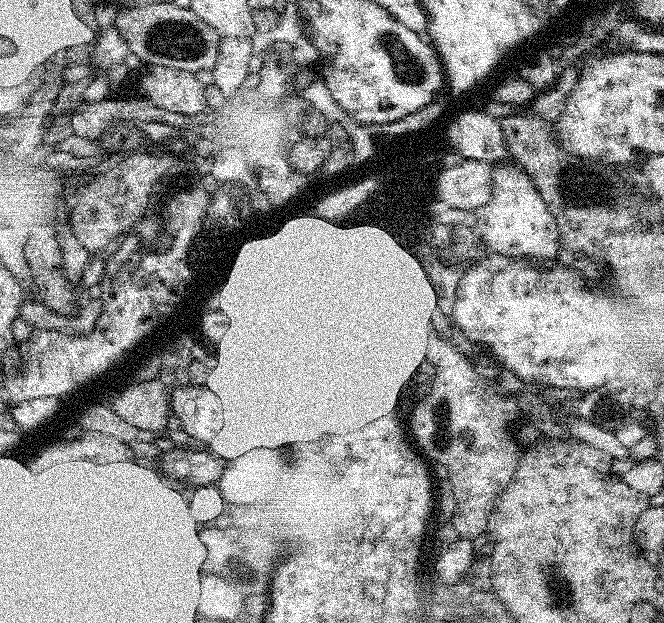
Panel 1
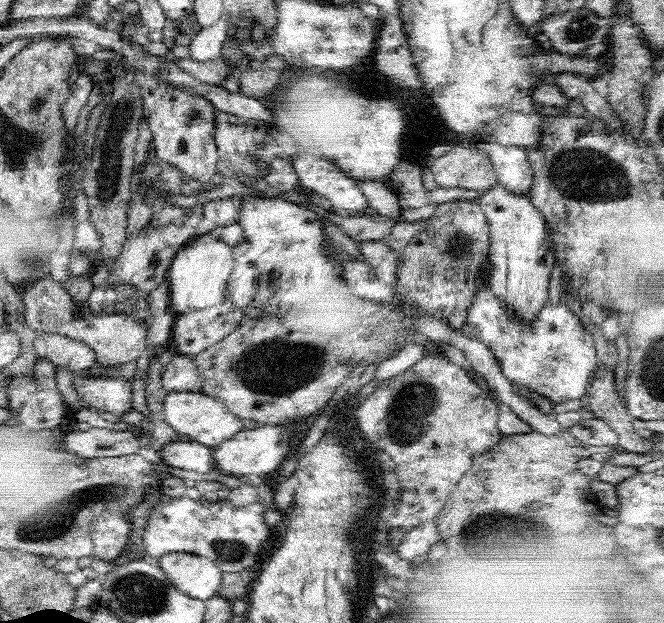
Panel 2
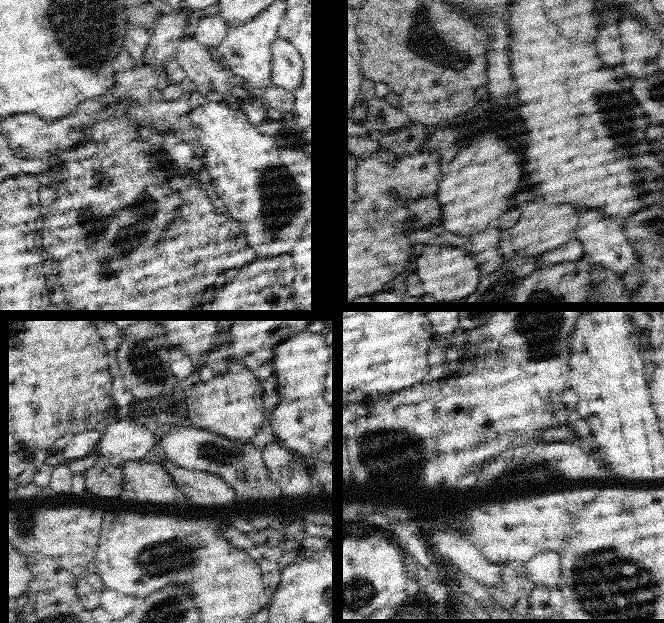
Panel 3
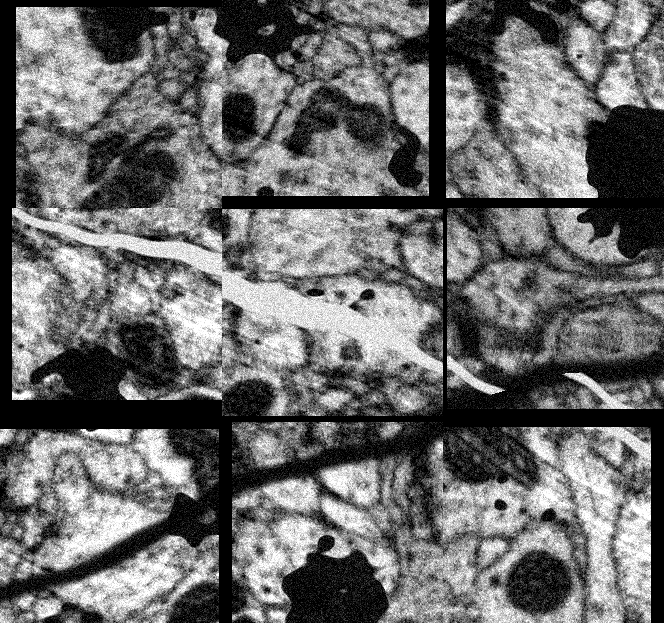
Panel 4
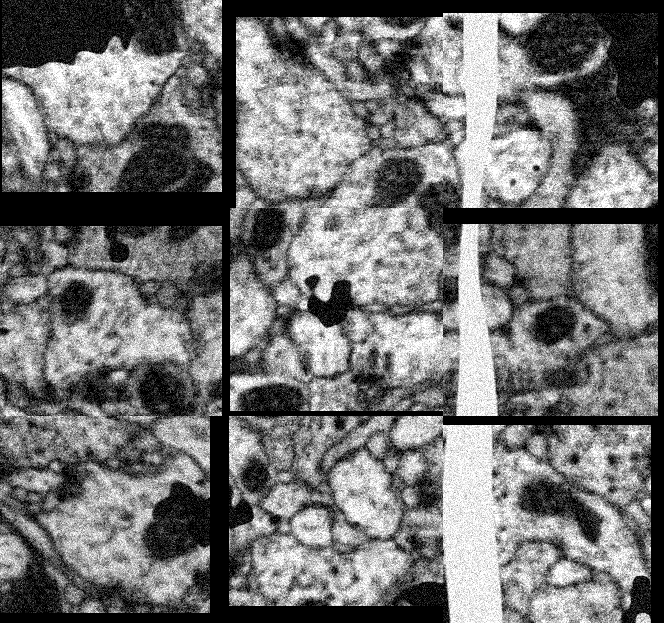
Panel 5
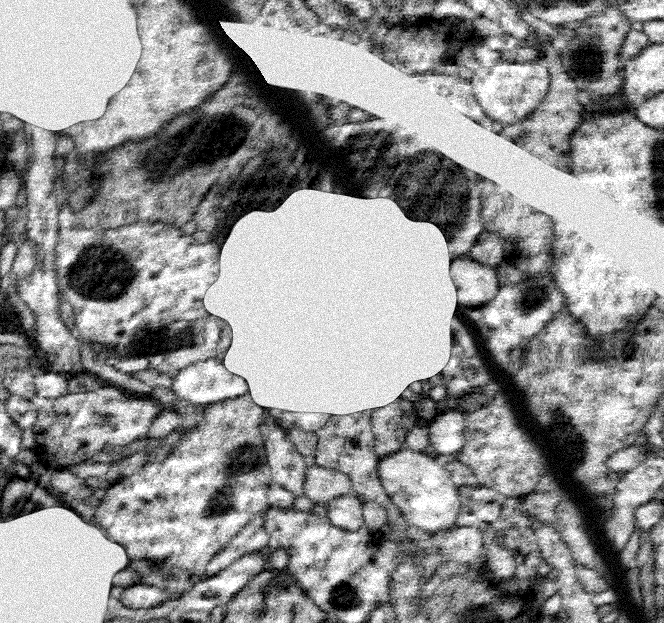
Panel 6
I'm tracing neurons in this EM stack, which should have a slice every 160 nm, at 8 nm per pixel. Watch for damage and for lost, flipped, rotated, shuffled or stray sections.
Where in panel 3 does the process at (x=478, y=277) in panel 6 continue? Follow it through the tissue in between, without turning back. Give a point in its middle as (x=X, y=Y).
(x=450, y=273)

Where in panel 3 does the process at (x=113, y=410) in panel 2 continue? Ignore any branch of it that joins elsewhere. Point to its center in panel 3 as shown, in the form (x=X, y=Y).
(x=208, y=492)

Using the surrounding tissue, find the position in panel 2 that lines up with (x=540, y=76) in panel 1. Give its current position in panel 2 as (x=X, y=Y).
(x=547, y=76)

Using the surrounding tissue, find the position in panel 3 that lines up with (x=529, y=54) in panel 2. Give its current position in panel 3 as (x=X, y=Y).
(x=617, y=106)

